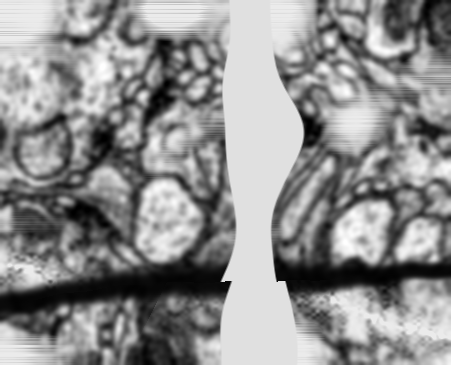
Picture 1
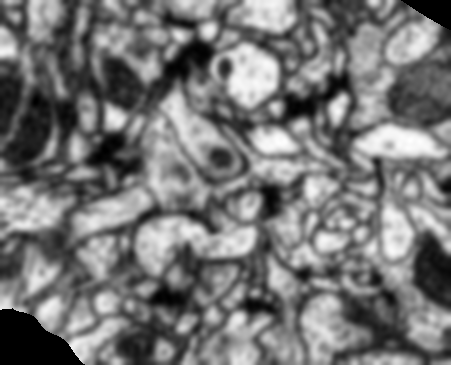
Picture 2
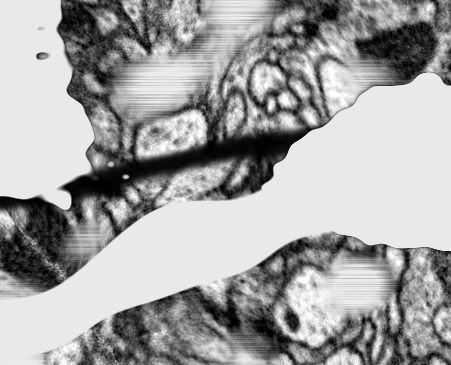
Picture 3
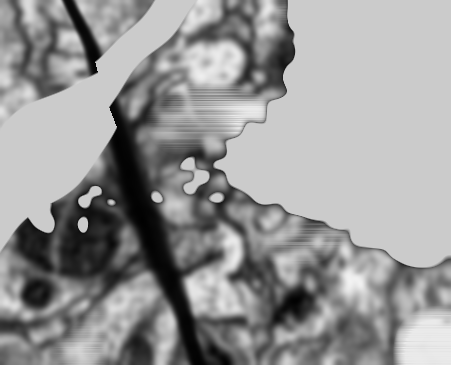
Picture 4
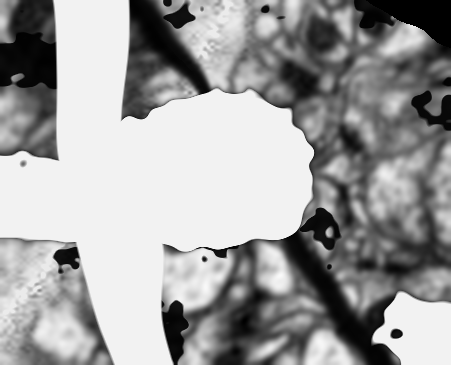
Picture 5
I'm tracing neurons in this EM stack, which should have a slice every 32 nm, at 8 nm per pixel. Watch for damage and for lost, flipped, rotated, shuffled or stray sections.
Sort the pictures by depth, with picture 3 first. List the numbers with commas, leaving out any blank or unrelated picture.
3, 2, 5, 4, 1

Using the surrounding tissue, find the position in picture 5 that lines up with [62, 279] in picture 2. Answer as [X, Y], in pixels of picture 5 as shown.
[252, 44]

